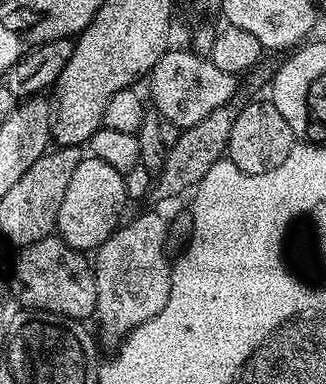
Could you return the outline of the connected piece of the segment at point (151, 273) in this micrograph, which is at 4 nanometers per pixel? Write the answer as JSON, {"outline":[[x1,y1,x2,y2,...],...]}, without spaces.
{"outline":[[143,213,131,222,120,224,105,243,94,250,93,268,97,283,97,321,111,337,122,338,161,311,169,300,171,266,165,243,166,216]]}

